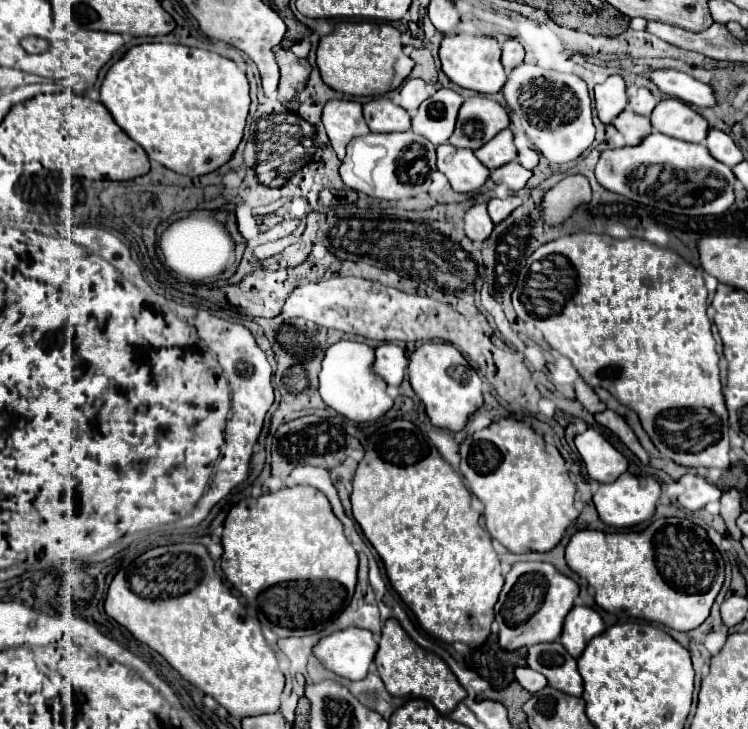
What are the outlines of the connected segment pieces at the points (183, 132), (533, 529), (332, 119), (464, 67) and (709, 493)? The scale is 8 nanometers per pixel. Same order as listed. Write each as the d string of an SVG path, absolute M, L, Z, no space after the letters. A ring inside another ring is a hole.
M150 42L130 48L116 64L112 64L100 88L100 100L114 116L116 124L146 150L150 160L194 178L218 170L232 158L246 126L250 88L246 74L224 56L180 44Z
M500 418L488 428L470 434L460 446L460 456L460 472L486 506L484 516L490 536L510 552L548 552L578 518L574 508L576 486L568 478L562 454L530 426L514 418Z
M330 100L322 112L322 124L328 132L330 144L342 160L346 146L352 138L368 134L368 126L362 116L362 106L352 100Z
M468 26L456 36L446 36L440 46L440 62L444 74L458 86L480 92L496 94L506 82L506 72L500 64L500 44L494 38L468 33ZM484 37L484 38L481 38Z
M686 474L680 478L680 482L684 484L684 492L678 496L678 502L686 508L686 510L698 510L702 506L706 506L708 502L714 502L720 498L720 490L714 484L708 484L708 480L700 478L700 476L692 476Z

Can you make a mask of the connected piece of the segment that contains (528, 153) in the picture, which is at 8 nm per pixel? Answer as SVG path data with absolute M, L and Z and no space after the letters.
M522 148L522 150L518 152L518 162L520 162L524 168L534 170L536 164L538 164L538 152L532 150L532 148Z

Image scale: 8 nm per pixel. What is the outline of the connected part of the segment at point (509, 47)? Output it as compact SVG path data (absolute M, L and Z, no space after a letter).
M506 40L502 44L502 64L506 72L512 72L520 64L520 60L524 60L524 48L516 40Z

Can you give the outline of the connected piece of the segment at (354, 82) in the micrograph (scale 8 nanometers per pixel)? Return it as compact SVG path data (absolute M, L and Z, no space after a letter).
M338 22L334 32L320 38L316 50L316 64L322 80L338 90L352 96L384 96L392 90L394 64L402 58L400 32L386 22Z

